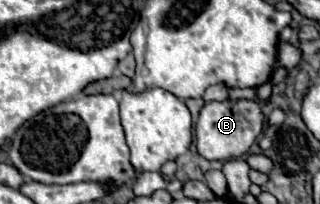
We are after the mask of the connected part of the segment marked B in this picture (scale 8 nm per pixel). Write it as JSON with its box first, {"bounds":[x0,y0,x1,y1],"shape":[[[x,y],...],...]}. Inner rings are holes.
{"bounds":[196,100,264,160],"shape":[[[224,100],[224,102],[206,102],[200,110],[196,122],[196,148],[206,160],[234,160],[242,158],[256,138],[264,130],[264,112],[258,100]]]}

